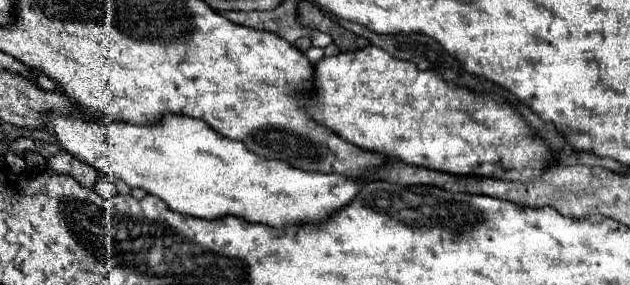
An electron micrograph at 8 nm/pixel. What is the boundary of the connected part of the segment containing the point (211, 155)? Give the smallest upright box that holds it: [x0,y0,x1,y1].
[45,112,359,226]

